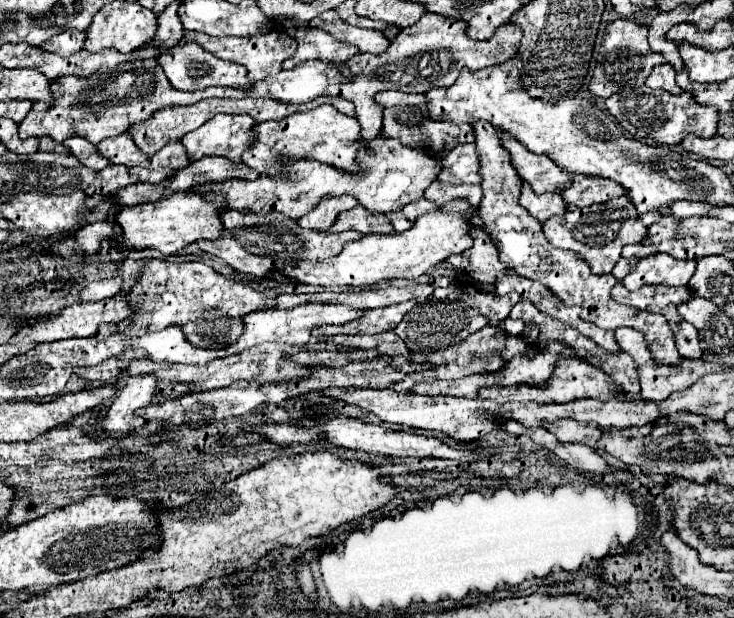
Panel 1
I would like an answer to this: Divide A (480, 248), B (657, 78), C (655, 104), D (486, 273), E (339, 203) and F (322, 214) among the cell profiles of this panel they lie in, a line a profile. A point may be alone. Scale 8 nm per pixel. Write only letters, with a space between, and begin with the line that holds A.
A D
B
C
E F

